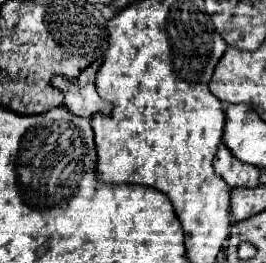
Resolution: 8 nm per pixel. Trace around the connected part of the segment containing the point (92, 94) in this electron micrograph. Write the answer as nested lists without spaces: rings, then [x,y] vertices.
[[[95,60],[87,66],[79,78],[71,80],[65,76],[57,76],[51,80],[55,88],[59,88],[65,96],[65,108],[81,118],[91,118],[93,114],[111,114],[109,102],[105,102],[95,90],[95,74],[101,68],[103,60]]]

